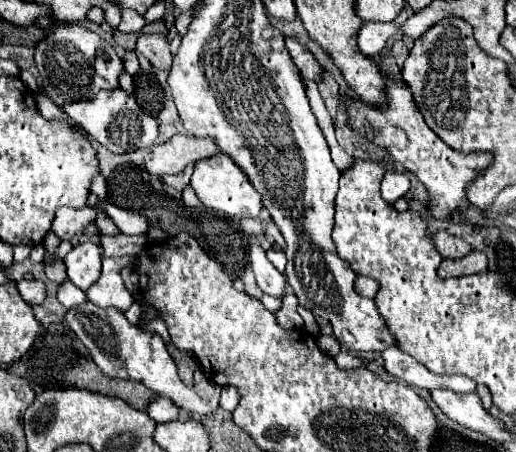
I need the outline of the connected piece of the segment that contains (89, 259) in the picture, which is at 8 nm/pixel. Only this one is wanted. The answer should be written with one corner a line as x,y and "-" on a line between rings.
94,241
76,243
74,249
64,257
64,263
68,279
82,291
88,291
100,279
100,247

